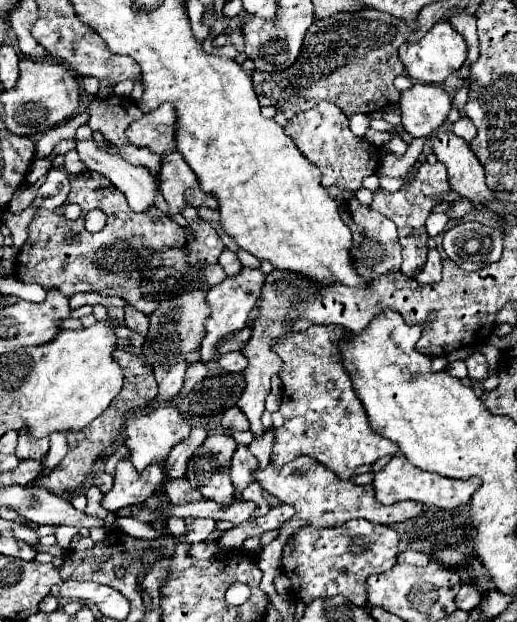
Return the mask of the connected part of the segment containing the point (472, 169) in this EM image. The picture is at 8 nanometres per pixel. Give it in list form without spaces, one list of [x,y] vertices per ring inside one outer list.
[[[447,131],[437,133],[433,137],[433,153],[447,167],[447,177],[455,193],[473,199],[475,205],[493,199],[493,191],[485,183],[483,165],[461,137]]]

